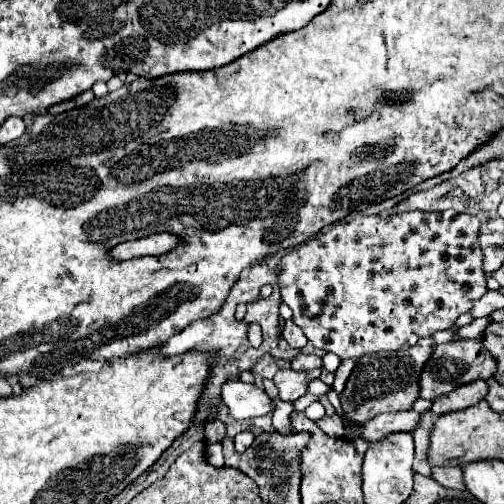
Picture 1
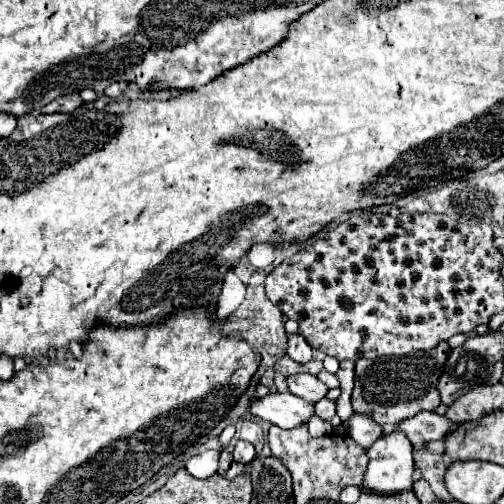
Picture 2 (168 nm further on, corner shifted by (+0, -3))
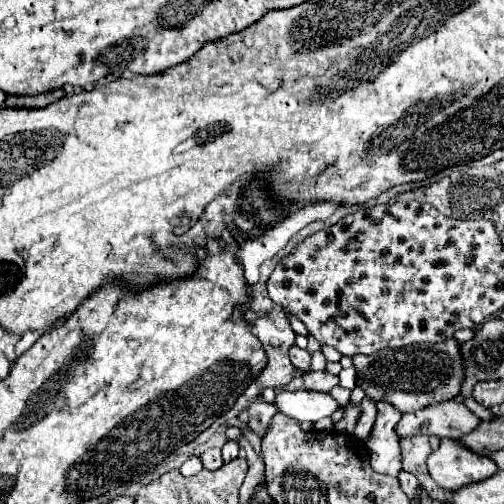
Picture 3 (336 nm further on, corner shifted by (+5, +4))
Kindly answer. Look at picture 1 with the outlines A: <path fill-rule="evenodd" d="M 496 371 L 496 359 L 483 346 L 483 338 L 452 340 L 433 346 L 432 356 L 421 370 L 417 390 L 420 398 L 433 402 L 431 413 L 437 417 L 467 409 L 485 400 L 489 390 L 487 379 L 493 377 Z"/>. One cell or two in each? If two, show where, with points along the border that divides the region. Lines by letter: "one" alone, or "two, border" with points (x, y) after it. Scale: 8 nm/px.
A: two, border (486, 382), (483, 379), (472, 380), (446, 394), (438, 396), (433, 402)

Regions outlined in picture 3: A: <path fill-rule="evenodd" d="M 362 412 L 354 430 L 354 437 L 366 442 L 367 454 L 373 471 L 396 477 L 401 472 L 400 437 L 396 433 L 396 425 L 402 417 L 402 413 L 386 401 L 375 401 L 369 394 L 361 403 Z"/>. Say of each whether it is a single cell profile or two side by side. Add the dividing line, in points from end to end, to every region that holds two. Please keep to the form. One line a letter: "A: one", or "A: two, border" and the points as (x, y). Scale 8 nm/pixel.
A: two, border (376, 401), (375, 419), (369, 436), (365, 441)

